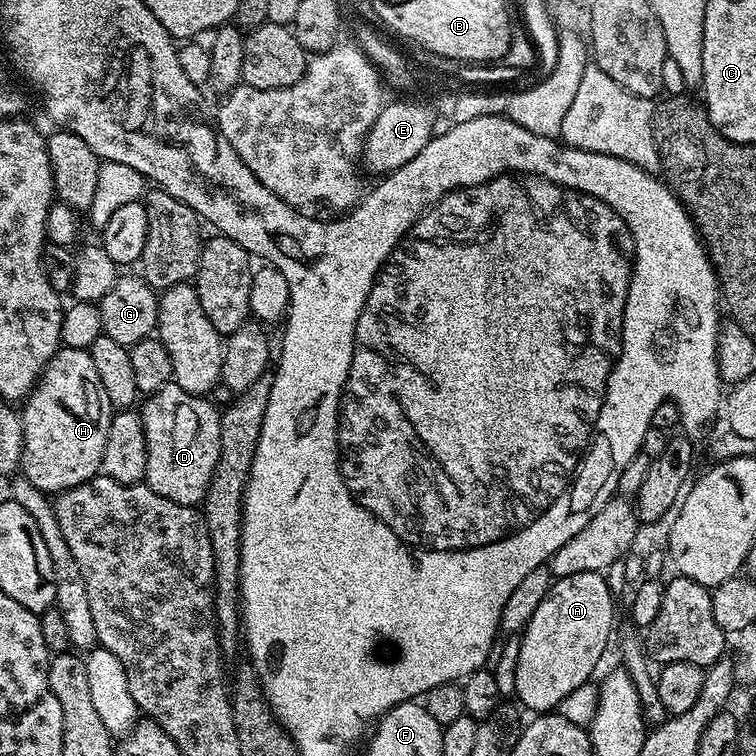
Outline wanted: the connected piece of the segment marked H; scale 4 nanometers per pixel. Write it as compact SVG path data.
M61 347L55 358L44 367L44 373L37 380L32 393L23 401L22 407L24 453L20 459L20 467L22 476L36 488L40 488L45 494L59 494L94 478L101 471L108 421L114 409L100 389L98 369L94 367L94 358L90 358L88 349Z

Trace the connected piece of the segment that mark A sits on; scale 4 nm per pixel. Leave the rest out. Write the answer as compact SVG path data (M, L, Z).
M598 572L570 574L553 579L550 590L534 618L525 626L520 640L520 653L516 656L516 696L532 711L532 714L548 714L556 710L562 700L578 686L593 679L592 671L600 664L608 639L612 636L612 596L613 589L608 587L605 577Z

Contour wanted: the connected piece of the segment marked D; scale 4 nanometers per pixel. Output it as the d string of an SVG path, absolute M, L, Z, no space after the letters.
M176 383L167 384L147 397L144 408L139 409L142 426L146 434L146 474L143 483L154 494L170 498L170 502L200 506L204 502L211 484L212 475L219 458L219 424L220 415L217 405L211 399L195 396L182 390Z

